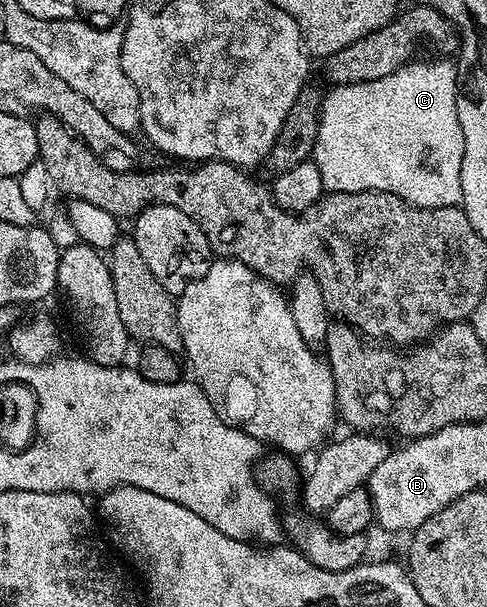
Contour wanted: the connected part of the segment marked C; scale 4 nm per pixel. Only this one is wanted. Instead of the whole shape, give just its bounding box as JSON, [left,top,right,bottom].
[311,58,464,208]

